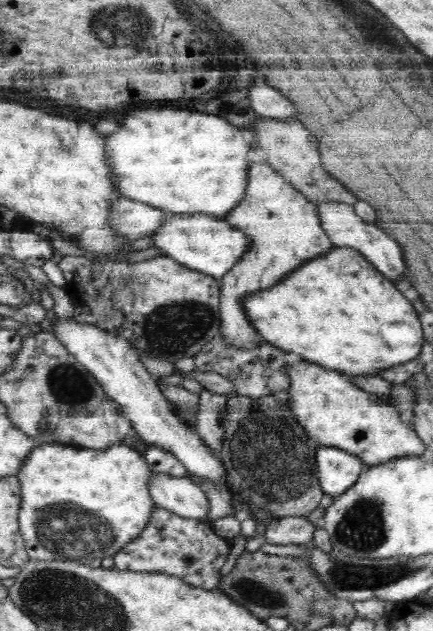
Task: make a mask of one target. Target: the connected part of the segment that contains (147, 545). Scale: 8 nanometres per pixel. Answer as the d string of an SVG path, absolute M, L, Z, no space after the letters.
M157 507L142 534L126 544L113 558L115 568L122 573L168 574L192 587L215 591L219 586L222 566L230 556L230 548L229 540L217 537L209 523L183 518Z

